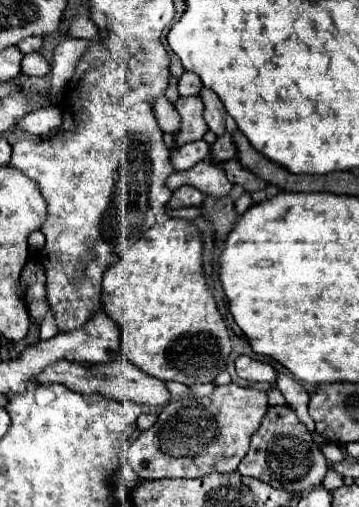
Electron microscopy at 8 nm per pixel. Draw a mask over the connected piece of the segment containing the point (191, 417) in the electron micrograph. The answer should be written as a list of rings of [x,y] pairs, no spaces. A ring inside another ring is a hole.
[[[235,383],[215,387],[207,397],[171,399],[157,423],[137,435],[129,449],[129,463],[141,479],[203,477],[209,473],[231,473],[249,451],[251,435],[259,429],[269,409],[267,393]]]

